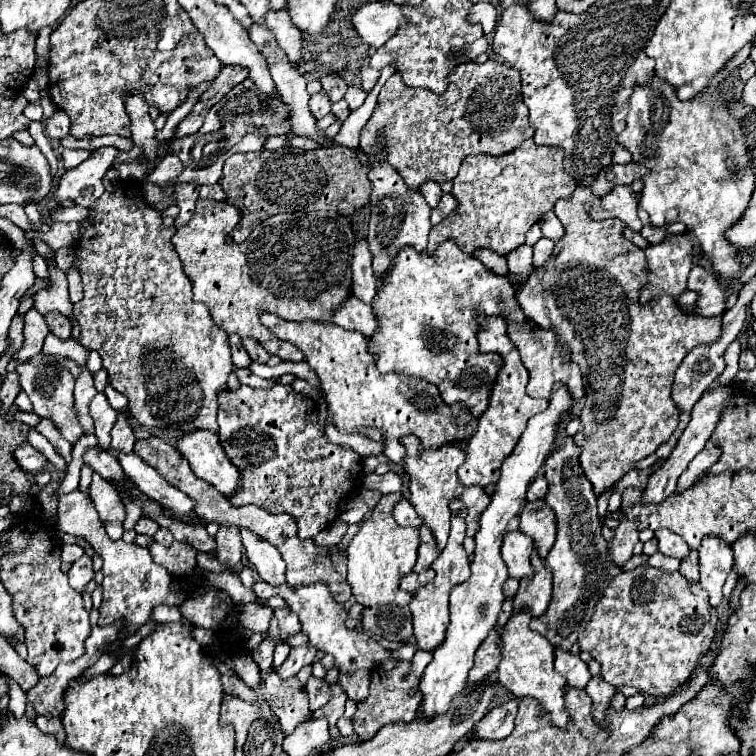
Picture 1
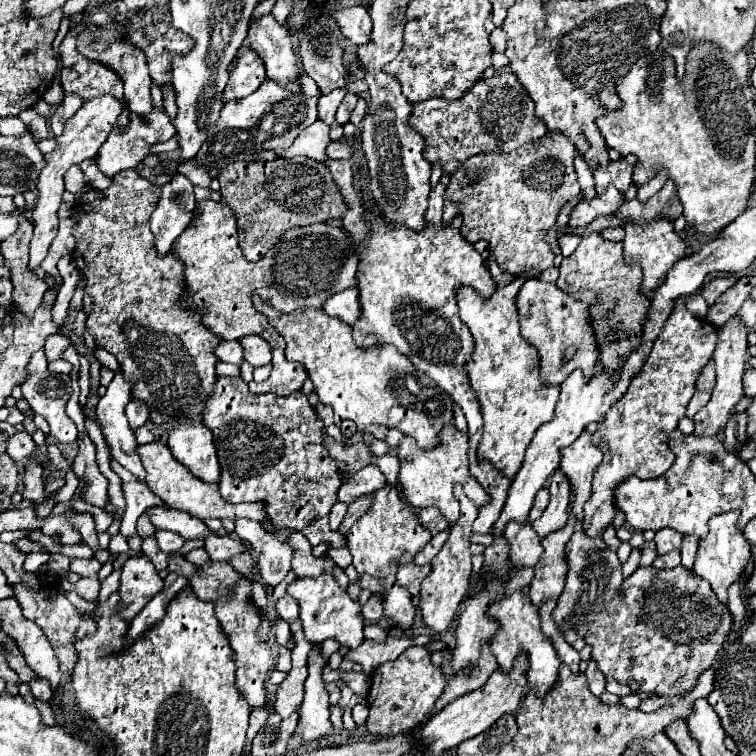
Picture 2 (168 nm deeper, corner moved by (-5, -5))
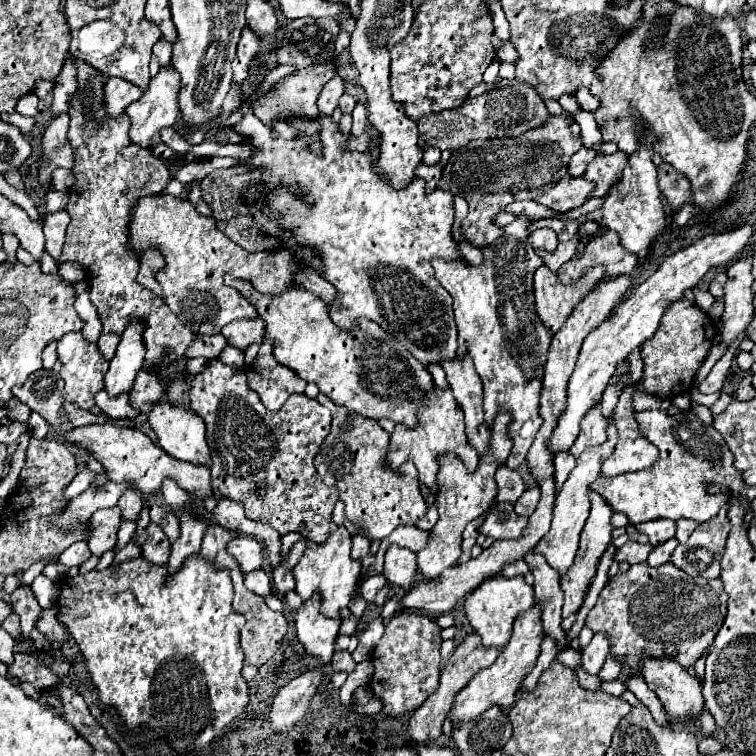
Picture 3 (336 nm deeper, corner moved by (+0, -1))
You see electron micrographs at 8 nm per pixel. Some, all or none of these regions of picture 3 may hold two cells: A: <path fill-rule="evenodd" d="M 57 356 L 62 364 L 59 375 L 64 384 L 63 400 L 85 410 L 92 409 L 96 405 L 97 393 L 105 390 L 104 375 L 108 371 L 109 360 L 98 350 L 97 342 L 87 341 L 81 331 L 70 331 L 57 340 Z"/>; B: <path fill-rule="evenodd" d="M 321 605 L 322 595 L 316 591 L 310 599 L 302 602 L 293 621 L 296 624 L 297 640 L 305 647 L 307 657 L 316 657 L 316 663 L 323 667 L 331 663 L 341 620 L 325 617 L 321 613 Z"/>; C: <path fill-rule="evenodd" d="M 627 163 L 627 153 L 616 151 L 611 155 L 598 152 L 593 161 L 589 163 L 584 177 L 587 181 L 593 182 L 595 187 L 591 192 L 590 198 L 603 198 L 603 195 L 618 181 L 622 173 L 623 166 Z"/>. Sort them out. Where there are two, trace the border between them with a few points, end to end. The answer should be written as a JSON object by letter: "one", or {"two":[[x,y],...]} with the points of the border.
{"A":"one","B":"one","C":"one"}

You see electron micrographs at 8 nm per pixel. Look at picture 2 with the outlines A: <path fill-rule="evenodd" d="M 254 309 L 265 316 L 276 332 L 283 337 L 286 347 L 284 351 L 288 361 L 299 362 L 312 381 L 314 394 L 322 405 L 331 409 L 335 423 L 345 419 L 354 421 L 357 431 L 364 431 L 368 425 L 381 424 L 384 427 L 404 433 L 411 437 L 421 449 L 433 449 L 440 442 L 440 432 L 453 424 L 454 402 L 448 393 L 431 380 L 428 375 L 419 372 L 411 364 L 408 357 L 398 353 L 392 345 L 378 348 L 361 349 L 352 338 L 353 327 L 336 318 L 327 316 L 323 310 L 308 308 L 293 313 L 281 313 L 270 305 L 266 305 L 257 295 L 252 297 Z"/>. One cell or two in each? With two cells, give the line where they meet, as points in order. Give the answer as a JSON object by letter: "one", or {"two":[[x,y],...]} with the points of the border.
{"A":"one"}

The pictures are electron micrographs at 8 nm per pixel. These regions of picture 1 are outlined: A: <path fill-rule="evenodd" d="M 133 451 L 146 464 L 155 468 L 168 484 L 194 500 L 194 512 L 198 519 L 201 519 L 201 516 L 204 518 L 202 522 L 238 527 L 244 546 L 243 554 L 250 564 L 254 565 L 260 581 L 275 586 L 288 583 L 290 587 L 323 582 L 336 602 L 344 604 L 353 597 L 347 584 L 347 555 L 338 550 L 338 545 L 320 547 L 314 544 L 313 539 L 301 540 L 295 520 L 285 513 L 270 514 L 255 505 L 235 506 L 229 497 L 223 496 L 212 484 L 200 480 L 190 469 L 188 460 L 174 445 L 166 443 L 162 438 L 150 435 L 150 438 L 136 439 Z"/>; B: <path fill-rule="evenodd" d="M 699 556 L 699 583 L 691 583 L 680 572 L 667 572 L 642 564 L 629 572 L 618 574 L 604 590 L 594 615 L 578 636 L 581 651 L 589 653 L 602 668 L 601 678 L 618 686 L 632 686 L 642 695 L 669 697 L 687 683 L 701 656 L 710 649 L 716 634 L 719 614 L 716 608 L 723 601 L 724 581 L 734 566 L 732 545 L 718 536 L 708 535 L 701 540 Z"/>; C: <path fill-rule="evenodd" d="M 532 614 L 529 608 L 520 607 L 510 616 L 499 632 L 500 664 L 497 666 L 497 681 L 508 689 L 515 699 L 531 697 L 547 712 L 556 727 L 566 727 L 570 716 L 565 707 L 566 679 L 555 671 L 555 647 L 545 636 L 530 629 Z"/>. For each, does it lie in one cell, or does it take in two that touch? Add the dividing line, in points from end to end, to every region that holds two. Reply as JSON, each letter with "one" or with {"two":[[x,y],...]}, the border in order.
{"A":{"two":[[239,529],[248,528],[266,539],[277,550],[285,564],[286,582]]},"B":{"two":[[699,582],[699,585],[708,595],[709,603],[715,609]]},"C":"one"}

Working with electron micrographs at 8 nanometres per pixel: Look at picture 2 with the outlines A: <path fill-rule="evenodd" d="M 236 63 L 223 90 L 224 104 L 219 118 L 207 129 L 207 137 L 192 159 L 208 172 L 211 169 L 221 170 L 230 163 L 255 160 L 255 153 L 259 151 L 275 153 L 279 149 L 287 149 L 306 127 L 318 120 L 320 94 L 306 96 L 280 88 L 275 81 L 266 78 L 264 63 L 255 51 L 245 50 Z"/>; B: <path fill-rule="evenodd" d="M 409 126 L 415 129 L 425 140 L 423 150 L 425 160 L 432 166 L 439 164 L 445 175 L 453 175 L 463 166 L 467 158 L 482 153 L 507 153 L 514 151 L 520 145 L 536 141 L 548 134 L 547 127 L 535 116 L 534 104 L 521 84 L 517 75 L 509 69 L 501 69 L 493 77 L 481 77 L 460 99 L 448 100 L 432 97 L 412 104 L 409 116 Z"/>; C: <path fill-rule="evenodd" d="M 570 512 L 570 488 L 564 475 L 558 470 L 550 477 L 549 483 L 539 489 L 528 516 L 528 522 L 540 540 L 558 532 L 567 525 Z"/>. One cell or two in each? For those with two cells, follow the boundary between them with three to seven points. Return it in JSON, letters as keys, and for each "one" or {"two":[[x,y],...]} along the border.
{"A":{"two":[[265,77],[259,86],[249,94],[224,102]]},"B":"one","C":{"two":[[547,485],[549,492],[547,504],[542,512],[531,522]]}}

